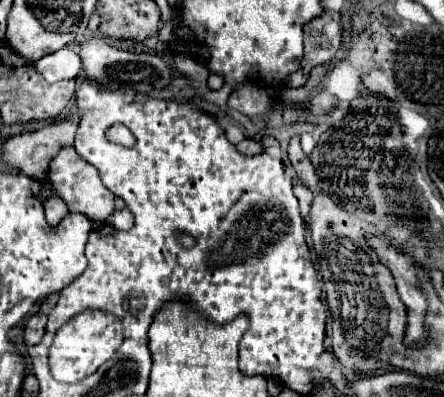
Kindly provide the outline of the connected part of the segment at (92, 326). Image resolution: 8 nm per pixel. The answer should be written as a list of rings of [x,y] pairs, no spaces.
[[[86,309],[78,315],[74,315],[68,323],[62,325],[62,329],[58,329],[54,333],[54,341],[50,347],[50,371],[52,377],[54,373],[58,373],[58,369],[74,369],[76,373],[80,371],[96,371],[102,363],[106,363],[116,349],[122,345],[124,341],[124,327],[122,321],[102,309]]]

